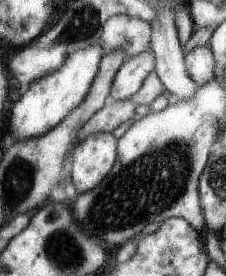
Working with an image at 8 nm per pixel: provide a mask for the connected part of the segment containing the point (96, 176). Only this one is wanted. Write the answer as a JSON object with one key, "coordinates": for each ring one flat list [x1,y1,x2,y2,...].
{"coordinates":[[112,132,88,135,72,149,72,183,78,194,96,188,111,171,117,159,118,139]]}

